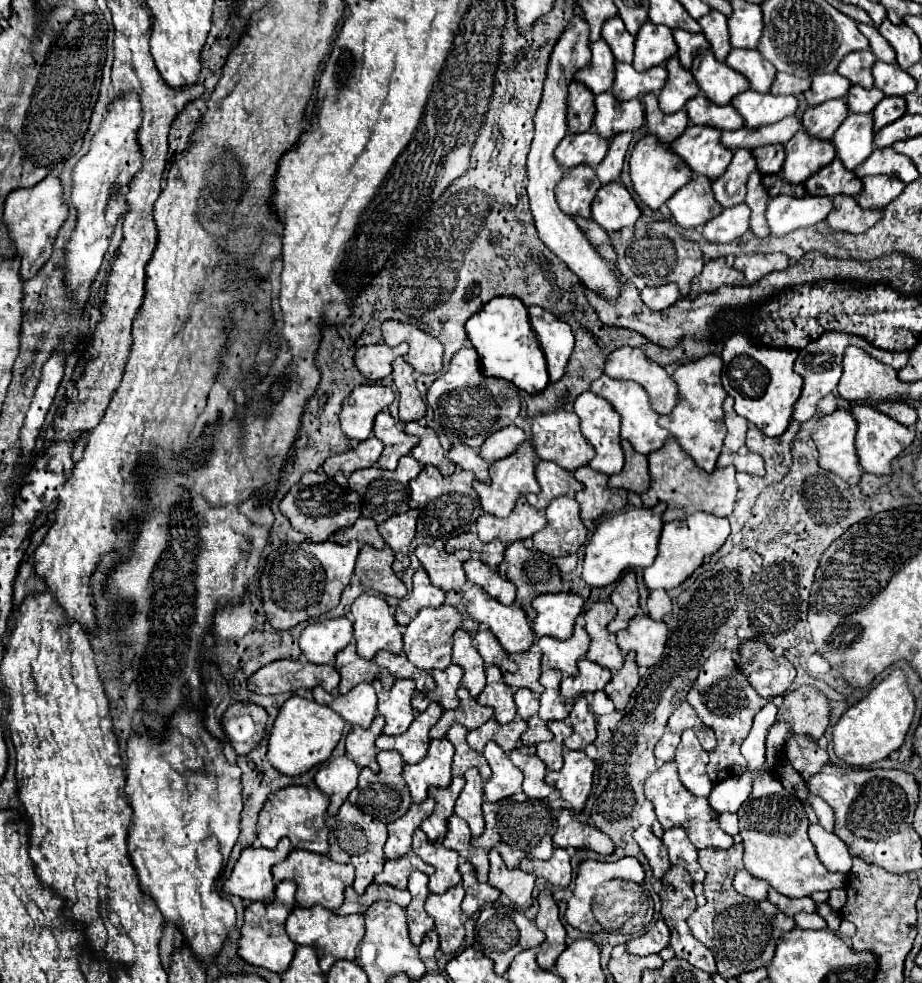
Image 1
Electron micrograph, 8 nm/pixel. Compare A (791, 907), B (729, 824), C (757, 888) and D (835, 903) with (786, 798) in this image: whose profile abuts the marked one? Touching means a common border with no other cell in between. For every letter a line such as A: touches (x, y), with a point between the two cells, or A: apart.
A: touches (788, 895)
B: touches (738, 822)
C: touches (755, 876)
D: touches (836, 888)

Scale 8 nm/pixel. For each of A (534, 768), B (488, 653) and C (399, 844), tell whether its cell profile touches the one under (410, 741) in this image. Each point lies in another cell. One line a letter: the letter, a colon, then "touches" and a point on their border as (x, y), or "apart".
A: apart
B: apart
C: apart

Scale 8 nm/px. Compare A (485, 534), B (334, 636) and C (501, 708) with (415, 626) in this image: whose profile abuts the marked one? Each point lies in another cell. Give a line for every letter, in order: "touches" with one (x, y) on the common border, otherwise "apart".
A: apart
B: apart
C: apart

